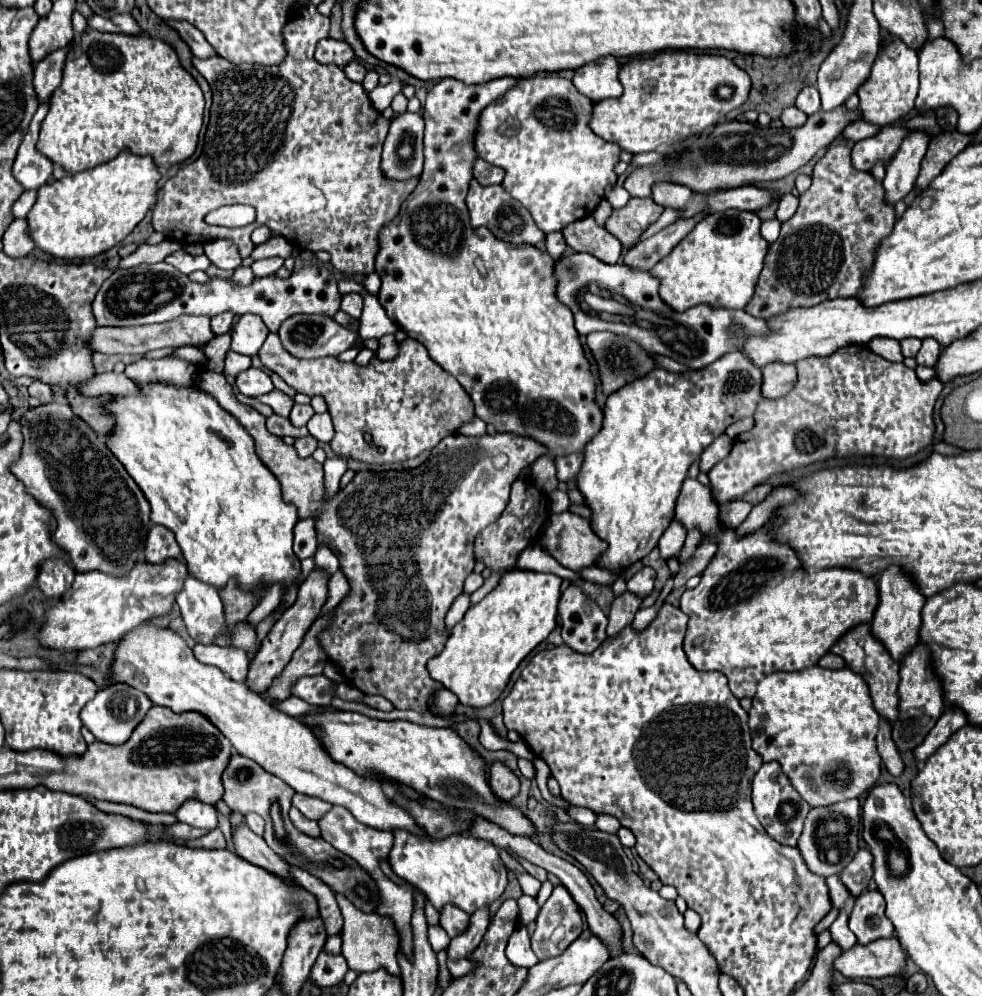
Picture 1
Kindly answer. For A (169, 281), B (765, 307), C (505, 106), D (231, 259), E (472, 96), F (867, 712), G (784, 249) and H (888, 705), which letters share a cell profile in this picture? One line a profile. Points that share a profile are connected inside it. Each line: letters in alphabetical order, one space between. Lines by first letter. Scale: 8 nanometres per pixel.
A
B G
C
D
E
F
H

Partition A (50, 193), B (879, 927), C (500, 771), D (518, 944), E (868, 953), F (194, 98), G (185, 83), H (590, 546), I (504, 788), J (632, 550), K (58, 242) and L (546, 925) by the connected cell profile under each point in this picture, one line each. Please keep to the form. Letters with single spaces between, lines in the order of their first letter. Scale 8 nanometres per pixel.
A K
B
C I
D
E
F G
H
J
L

